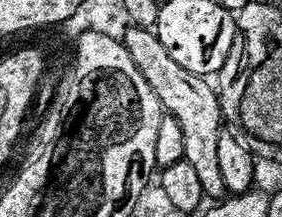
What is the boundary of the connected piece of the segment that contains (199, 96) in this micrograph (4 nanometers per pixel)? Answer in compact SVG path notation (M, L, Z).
M130 27L126 30L124 44L128 55L132 55L132 63L144 75L148 87L162 104L163 110L180 123L180 131L184 131L184 151L182 156L185 161L196 170L200 179L200 187L207 198L222 199L227 196L224 187L224 178L220 175L220 163L216 159L216 147L220 143L220 135L224 128L222 104L218 102L215 86L210 85L205 76L192 71L184 71L168 51L164 51L164 43L160 43L154 29L139 29Z

